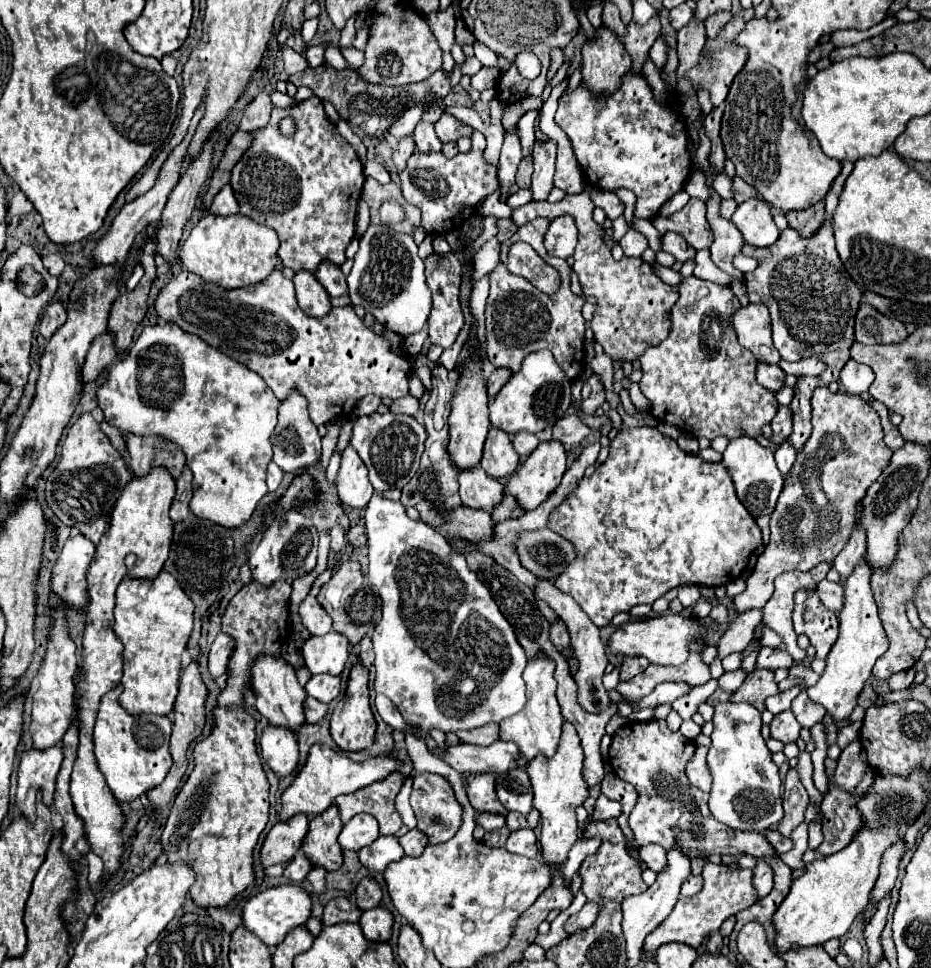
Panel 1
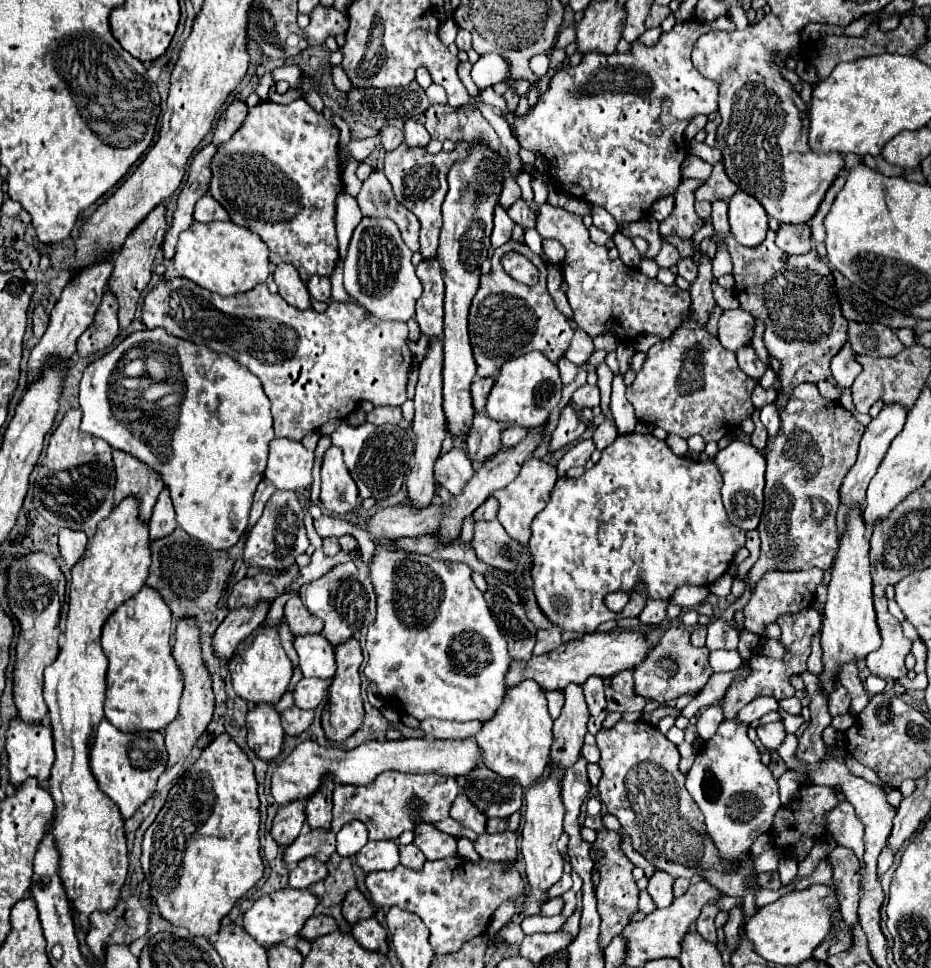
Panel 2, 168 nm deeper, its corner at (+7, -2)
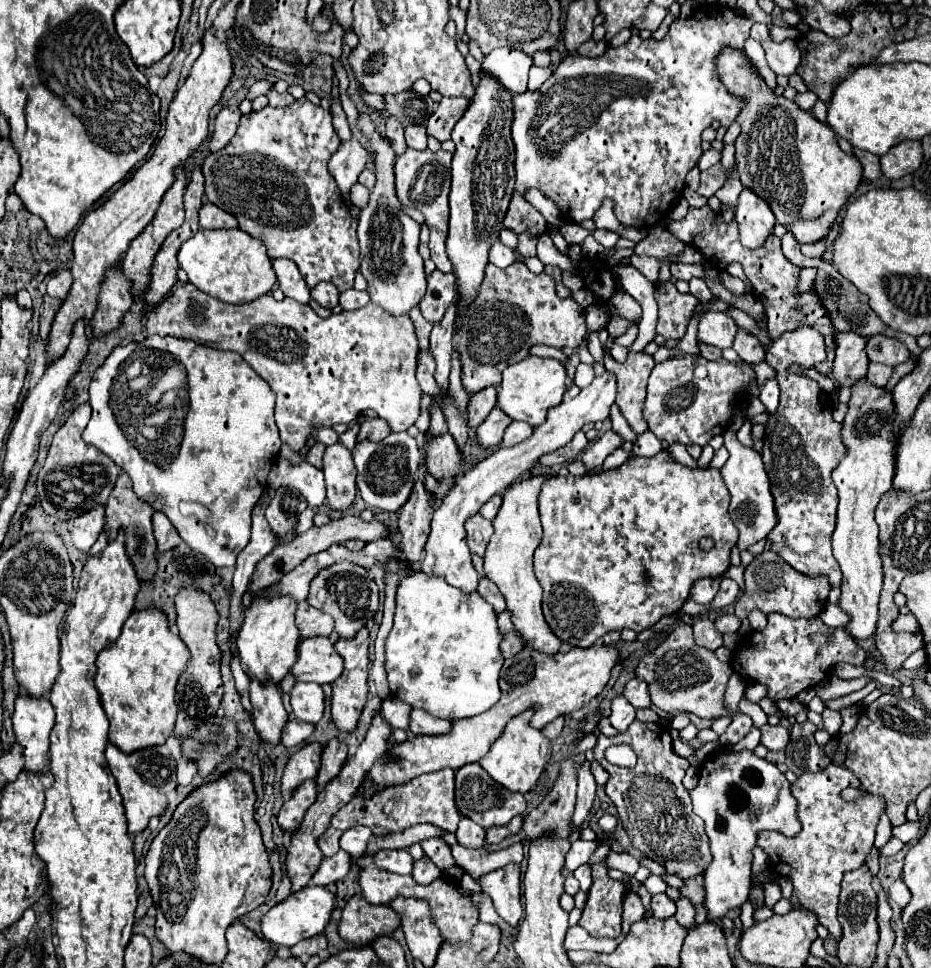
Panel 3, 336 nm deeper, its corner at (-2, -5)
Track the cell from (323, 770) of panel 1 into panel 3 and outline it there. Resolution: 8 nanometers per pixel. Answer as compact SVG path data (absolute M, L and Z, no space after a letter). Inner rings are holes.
M311 742L289 758L283 778L281 778L281 792L285 800L291 796L291 792L299 784L303 784L309 778L317 778L319 764L321 764L321 752L323 752L323 746L319 742Z

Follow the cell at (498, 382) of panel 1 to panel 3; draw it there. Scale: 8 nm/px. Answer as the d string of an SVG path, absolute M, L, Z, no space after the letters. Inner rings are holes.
M489 386L481 392L475 392L469 398L469 406L467 406L467 414L469 414L469 426L477 428L493 410L493 406L497 404L497 388Z

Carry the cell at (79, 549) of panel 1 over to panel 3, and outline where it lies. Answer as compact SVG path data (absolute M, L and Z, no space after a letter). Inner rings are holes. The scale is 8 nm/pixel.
M95 506L91 508L89 512L77 516L71 524L71 536L73 536L73 542L75 546L81 550L81 552L89 552L89 548L93 546L93 542L97 540L97 536L101 534L103 530L103 512L105 508L103 506Z

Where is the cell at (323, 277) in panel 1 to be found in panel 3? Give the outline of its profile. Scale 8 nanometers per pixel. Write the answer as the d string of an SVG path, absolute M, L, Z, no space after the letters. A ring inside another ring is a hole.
M321 282L311 290L311 298L315 302L319 302L323 308L331 310L331 308L335 308L339 304L339 290L329 282Z

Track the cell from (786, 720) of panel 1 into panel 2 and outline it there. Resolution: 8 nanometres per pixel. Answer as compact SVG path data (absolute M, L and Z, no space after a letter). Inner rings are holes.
M774 721L774 723L766 723L766 725L758 725L756 727L758 731L758 739L760 743L766 747L766 749L778 749L780 743L784 741L786 737L786 731L784 731L784 725L782 721Z

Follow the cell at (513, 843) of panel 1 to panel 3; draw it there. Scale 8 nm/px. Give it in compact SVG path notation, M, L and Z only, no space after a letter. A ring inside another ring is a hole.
M459 844L451 846L451 854L455 864L473 876L473 880L479 880L481 876L485 876L491 870L497 870L501 866L507 866L511 862L521 864L523 860L523 846L521 844L513 844L505 850L499 852L485 852L485 848L477 848L477 850L465 850Z

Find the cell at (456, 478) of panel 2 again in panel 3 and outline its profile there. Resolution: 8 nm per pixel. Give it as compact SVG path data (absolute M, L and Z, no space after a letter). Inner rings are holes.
M439 434L429 436L423 448L425 464L431 476L461 476L465 470L463 454L457 452L457 446L453 444L453 436Z

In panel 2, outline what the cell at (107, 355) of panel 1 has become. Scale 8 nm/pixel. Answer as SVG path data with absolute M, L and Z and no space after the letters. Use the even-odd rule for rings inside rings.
M104 293L104 299L94 317L94 323L78 339L78 349L76 349L78 357L86 359L112 345L112 341L118 337L116 313L118 313L116 299L110 293Z

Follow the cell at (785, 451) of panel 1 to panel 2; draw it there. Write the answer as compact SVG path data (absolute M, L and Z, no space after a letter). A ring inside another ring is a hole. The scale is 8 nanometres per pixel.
M766 405L766 407L762 407L762 411L760 411L760 421L766 425L766 429L768 429L768 437L770 439L776 439L776 435L780 433L780 415L776 413L776 407L774 405Z

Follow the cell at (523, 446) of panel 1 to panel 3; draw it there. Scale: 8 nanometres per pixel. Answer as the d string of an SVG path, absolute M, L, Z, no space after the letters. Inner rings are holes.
M511 422L505 430L505 436L501 440L501 446L515 446L519 442L523 442L525 438L529 438L533 432L533 428L525 422Z

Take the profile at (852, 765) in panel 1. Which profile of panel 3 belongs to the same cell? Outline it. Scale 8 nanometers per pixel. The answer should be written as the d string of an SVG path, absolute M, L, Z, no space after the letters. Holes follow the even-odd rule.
M829 764L821 772L805 772L791 786L793 796L799 802L799 820L803 830L795 838L785 838L777 832L759 832L757 846L769 856L771 870L779 876L787 876L793 884L793 898L811 910L817 920L839 942L841 926L837 922L837 902L843 874L857 870L869 850L873 848L875 826L885 812L885 800L877 794L863 794L851 802L841 798L845 788L861 788L859 778L847 768Z

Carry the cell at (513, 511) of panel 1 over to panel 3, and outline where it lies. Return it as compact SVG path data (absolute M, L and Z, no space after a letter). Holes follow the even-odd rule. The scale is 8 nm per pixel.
M497 494L497 496L491 496L491 500L487 500L485 502L485 506L481 506L481 516L483 518L487 518L487 520L493 520L493 516L497 514L497 510L499 510L499 506L501 506L501 496Z

